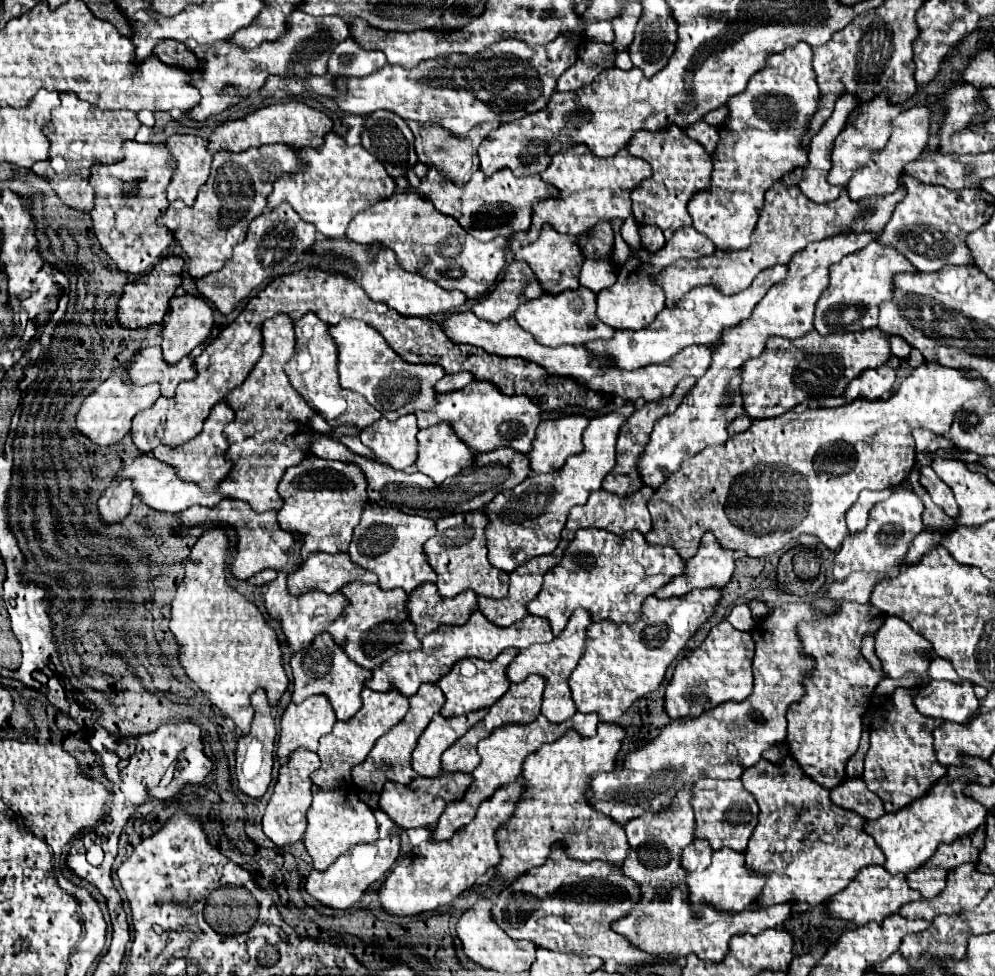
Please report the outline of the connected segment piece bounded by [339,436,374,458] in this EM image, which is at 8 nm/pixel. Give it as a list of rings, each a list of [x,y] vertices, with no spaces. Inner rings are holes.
[[[344,436],[339,438],[339,441],[344,444],[344,446],[348,446],[354,454],[360,454],[360,456],[366,456],[366,458],[374,458],[374,456],[372,456],[372,454],[368,454],[368,452],[366,452],[366,448],[360,444],[360,438],[358,438],[358,436]]]

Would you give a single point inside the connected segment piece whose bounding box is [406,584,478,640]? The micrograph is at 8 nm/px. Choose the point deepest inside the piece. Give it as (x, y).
(428, 611)

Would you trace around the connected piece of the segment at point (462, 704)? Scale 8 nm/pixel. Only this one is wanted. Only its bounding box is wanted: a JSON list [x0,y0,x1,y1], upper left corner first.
[436,648,518,718]

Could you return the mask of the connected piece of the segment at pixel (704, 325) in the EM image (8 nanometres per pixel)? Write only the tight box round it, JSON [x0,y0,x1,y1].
[584,266,788,370]

